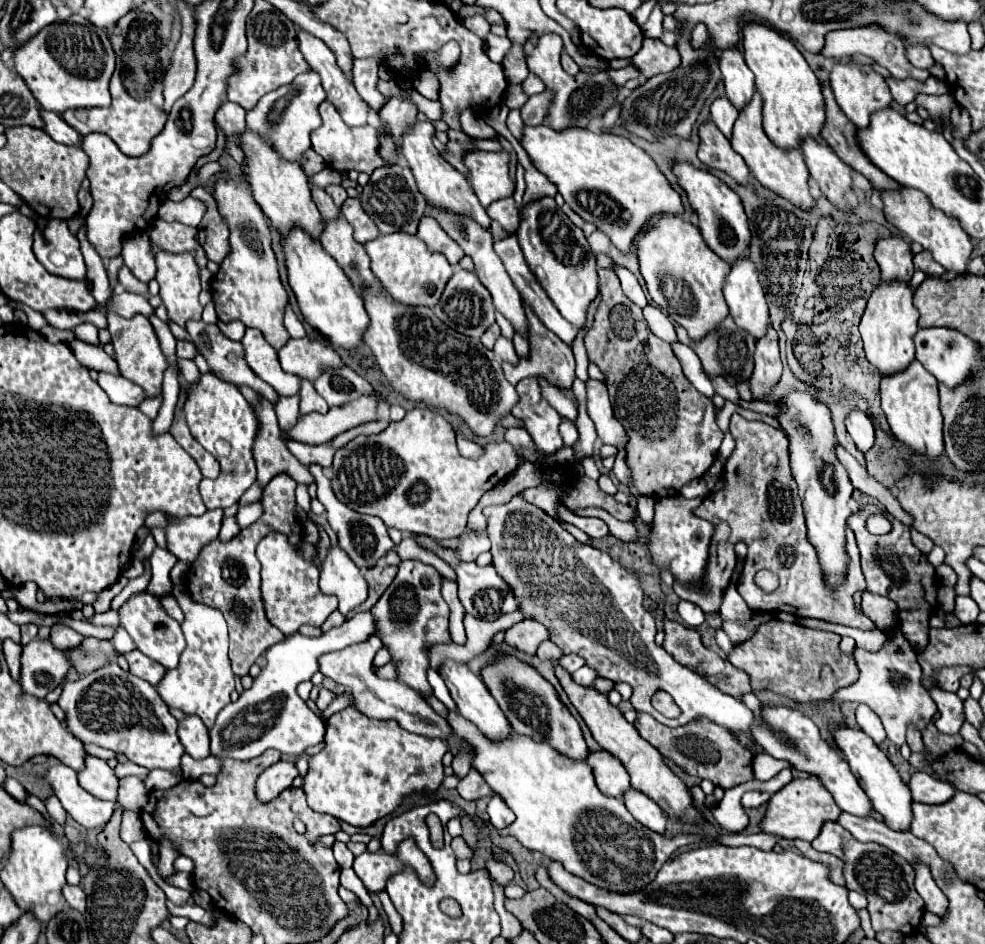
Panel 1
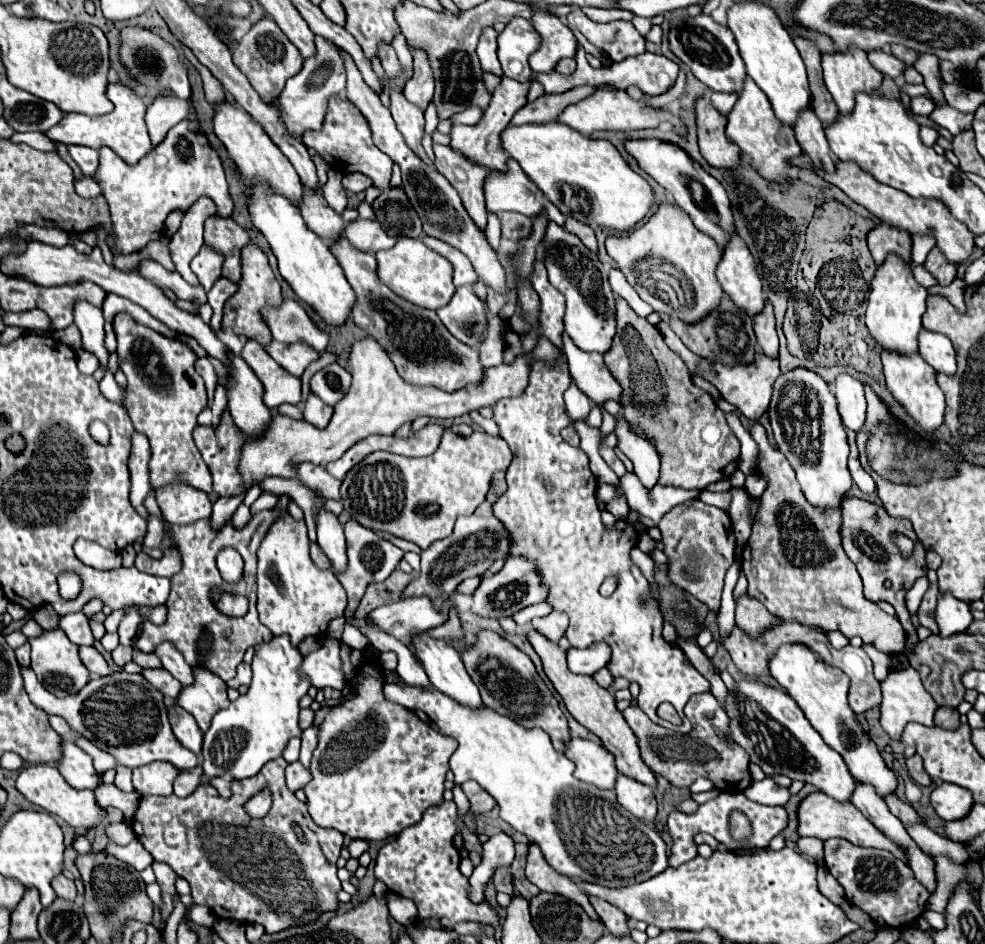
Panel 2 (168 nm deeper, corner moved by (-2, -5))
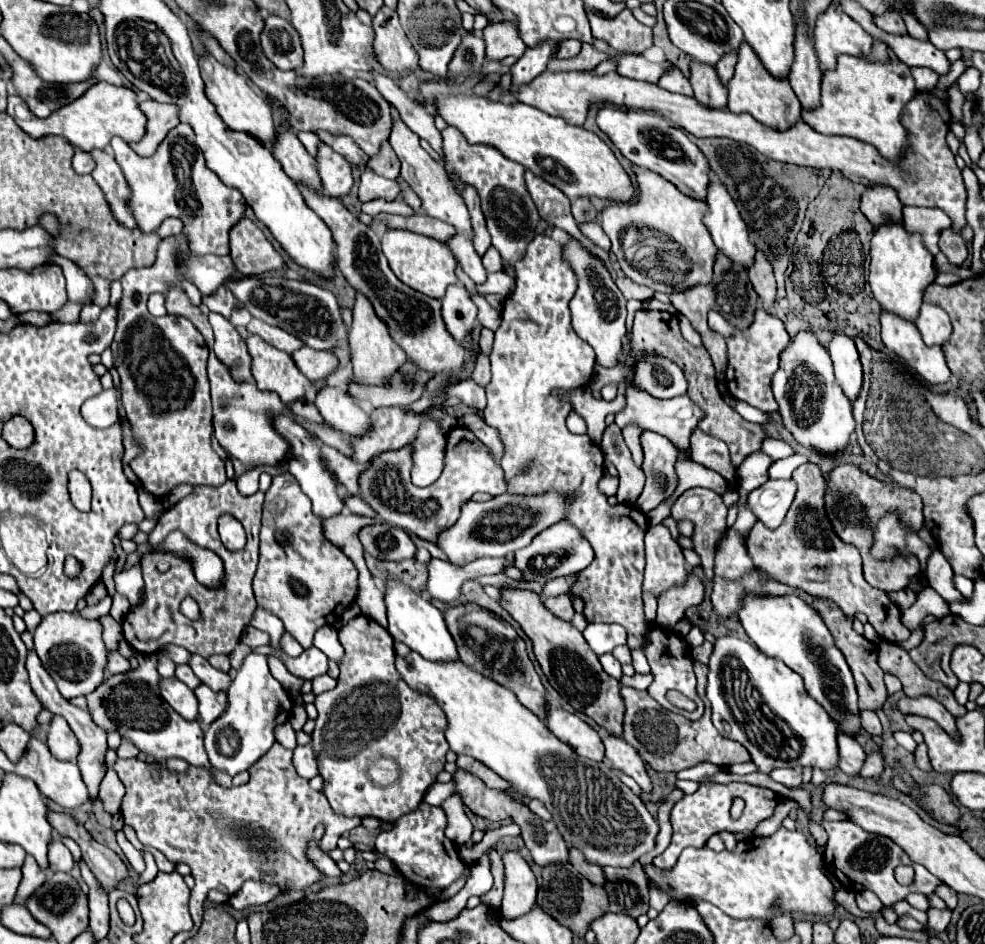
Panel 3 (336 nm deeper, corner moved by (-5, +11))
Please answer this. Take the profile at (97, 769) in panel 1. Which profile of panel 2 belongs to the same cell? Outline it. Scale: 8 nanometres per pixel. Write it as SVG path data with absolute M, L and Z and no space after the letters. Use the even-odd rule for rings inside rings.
M62 742L62 760L56 764L56 768L60 770L62 778L78 790L94 790L98 786L98 776L90 756L86 756L86 752L82 752L74 742Z

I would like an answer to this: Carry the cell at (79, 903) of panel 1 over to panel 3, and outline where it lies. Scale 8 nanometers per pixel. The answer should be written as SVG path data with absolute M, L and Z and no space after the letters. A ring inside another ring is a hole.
M55 834L55 840L49 844L49 866L53 872L71 872L75 860L71 852L63 846L61 838Z

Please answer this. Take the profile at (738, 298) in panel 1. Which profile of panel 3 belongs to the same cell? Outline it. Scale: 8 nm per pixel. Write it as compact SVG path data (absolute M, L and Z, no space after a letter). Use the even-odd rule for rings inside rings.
M711 180L707 206L709 212L705 216L705 224L717 250L729 256L729 260L739 264L743 270L749 270L749 266L755 262L757 248L749 240L749 230L733 204L733 198L729 192L725 192L725 186L719 180Z

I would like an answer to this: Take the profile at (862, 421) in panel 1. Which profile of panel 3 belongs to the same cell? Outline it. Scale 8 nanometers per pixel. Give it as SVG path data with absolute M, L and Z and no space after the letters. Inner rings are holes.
M835 334L827 352L833 360L835 378L837 378L839 386L843 388L845 396L851 402L855 402L861 392L861 386L863 386L863 368L859 362L859 352L855 348L855 342L847 336Z

